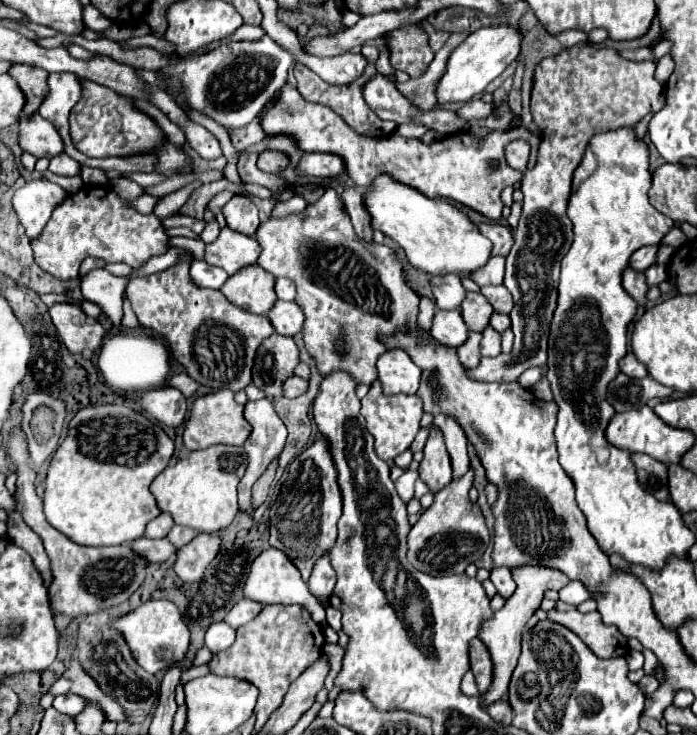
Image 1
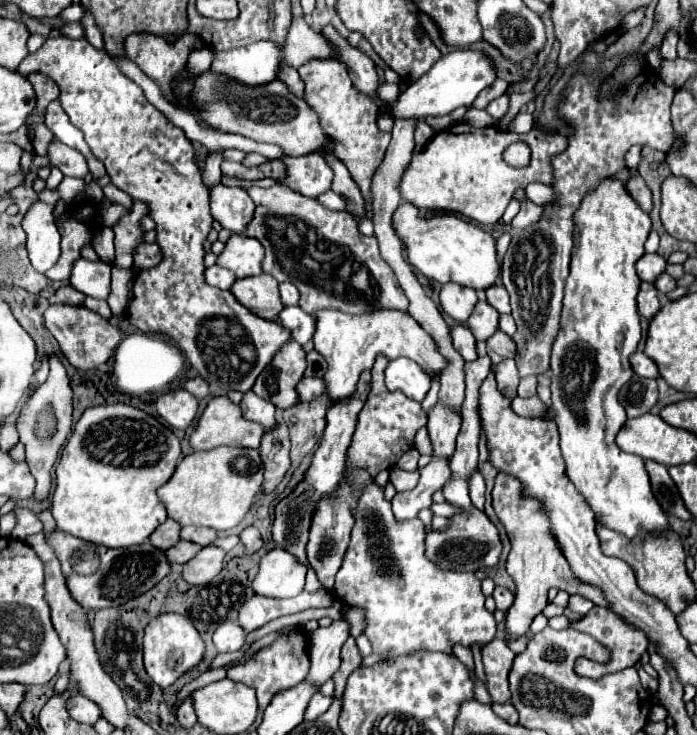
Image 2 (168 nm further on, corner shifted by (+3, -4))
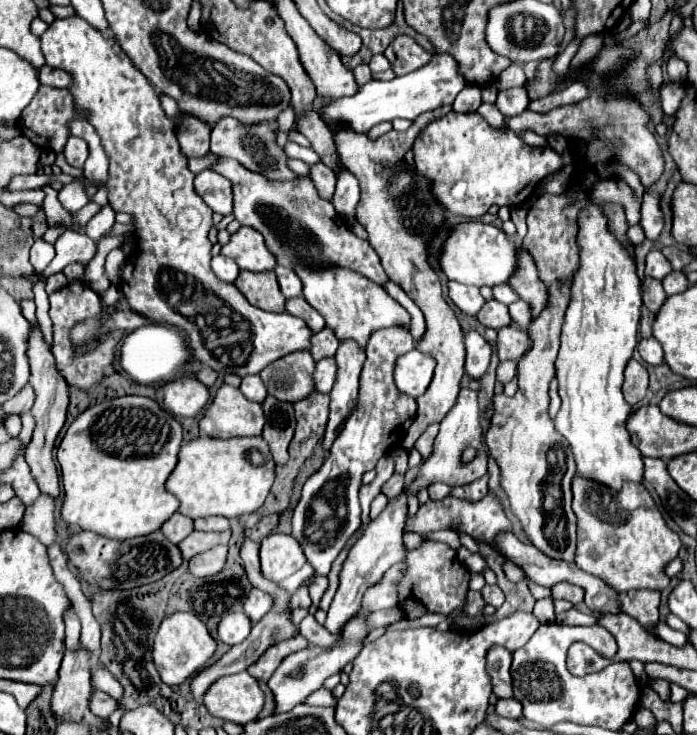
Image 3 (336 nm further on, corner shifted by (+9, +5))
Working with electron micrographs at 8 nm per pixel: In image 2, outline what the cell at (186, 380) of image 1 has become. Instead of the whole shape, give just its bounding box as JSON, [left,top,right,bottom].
[182,377,208,399]

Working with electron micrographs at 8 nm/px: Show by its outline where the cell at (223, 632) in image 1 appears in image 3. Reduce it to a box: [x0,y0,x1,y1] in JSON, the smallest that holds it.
[218,612,252,646]

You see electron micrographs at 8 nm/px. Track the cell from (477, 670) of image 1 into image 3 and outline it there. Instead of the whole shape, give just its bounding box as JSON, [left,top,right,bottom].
[486,646,512,698]

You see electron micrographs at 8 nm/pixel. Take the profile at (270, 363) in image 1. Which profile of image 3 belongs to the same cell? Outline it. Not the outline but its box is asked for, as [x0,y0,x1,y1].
[260,350,314,402]

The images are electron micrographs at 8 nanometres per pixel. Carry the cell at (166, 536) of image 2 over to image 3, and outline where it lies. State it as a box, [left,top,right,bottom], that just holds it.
[162,512,194,544]

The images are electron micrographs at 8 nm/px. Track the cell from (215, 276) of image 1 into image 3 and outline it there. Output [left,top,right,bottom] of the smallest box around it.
[212,256,240,282]

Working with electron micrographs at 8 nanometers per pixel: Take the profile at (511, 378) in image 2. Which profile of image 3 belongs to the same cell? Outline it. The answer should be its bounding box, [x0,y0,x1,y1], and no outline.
[496,362,517,385]

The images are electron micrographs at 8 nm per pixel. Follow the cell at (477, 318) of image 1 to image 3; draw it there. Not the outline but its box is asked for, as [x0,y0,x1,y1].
[476,300,510,328]

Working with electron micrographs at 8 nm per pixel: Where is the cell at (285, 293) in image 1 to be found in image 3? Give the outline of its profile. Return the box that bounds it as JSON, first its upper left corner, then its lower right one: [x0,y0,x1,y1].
[274,266,302,298]

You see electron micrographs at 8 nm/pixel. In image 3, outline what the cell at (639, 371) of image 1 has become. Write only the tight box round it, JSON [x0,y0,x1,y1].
[638,338,664,366]

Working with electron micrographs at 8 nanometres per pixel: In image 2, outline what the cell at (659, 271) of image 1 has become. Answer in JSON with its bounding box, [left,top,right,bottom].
[656,273,676,297]

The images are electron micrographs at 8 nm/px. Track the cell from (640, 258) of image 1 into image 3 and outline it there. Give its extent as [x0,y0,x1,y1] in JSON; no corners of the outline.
[646,248,672,280]

